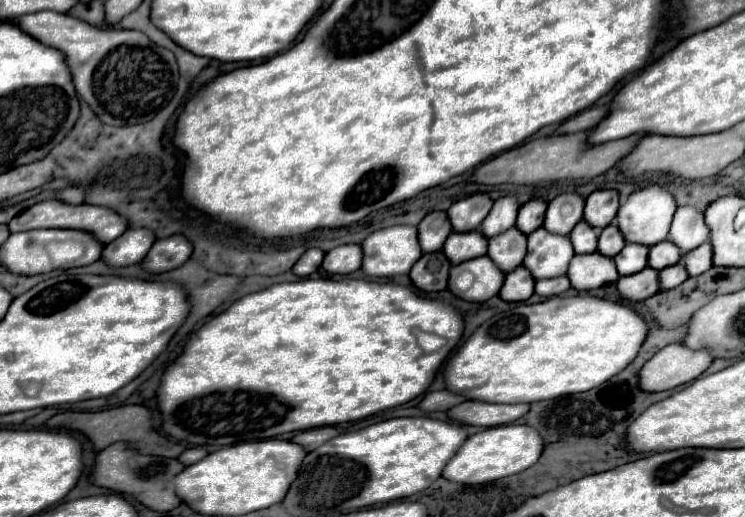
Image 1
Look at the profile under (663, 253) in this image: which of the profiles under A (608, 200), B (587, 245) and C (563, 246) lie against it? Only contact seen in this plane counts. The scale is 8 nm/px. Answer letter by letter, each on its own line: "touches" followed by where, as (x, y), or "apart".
A: apart
B: apart
C: apart

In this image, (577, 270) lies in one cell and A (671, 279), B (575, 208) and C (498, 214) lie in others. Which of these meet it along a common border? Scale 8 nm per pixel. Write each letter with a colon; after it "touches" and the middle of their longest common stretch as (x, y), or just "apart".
A: apart
B: apart
C: apart

